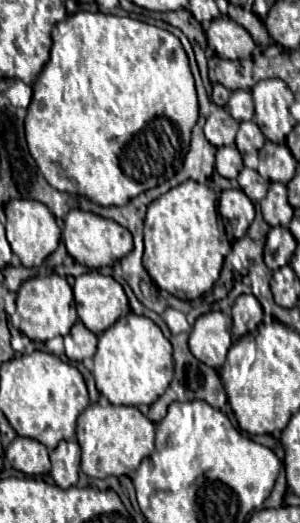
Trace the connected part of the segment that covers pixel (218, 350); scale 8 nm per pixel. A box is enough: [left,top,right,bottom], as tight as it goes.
[190,311,232,369]

